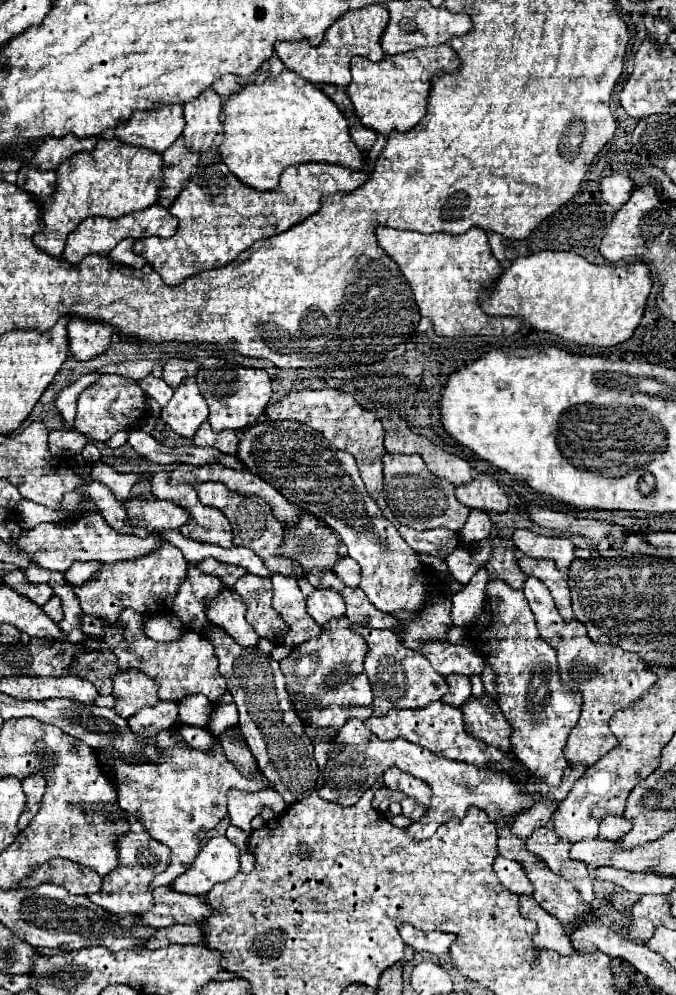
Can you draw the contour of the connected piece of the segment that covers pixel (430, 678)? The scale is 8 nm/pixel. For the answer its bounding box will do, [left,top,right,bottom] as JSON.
[353,626,447,716]

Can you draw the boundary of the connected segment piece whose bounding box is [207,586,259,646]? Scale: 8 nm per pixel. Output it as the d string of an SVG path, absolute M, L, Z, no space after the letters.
M223 586L221 592L207 602L207 618L221 626L229 636L235 638L237 644L243 646L257 646L259 636L253 626L245 620L247 606L235 594L232 588Z

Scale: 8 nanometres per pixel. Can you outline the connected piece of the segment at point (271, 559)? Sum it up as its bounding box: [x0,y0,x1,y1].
[197,482,287,574]

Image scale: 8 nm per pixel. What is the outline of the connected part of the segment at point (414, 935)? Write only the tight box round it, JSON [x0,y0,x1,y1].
[399,924,455,956]

